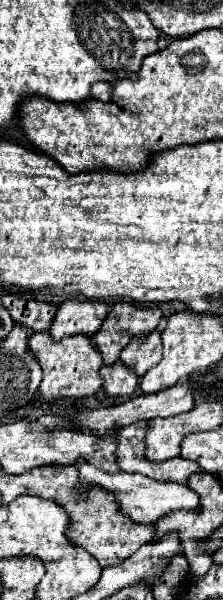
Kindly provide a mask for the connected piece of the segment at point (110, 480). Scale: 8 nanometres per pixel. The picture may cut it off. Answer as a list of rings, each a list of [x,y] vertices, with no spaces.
[[[78,462],[76,464],[80,470],[80,478],[84,482],[94,482],[104,486],[106,490],[114,492],[114,496],[118,496],[118,506],[122,508],[122,512],[126,512],[134,522],[140,524],[154,524],[160,518],[164,518],[166,514],[174,512],[174,510],[198,510],[200,502],[198,502],[198,494],[194,490],[190,490],[186,484],[178,484],[178,482],[160,482],[142,474],[128,474],[128,472],[118,472],[118,474],[106,474],[86,462]]]

